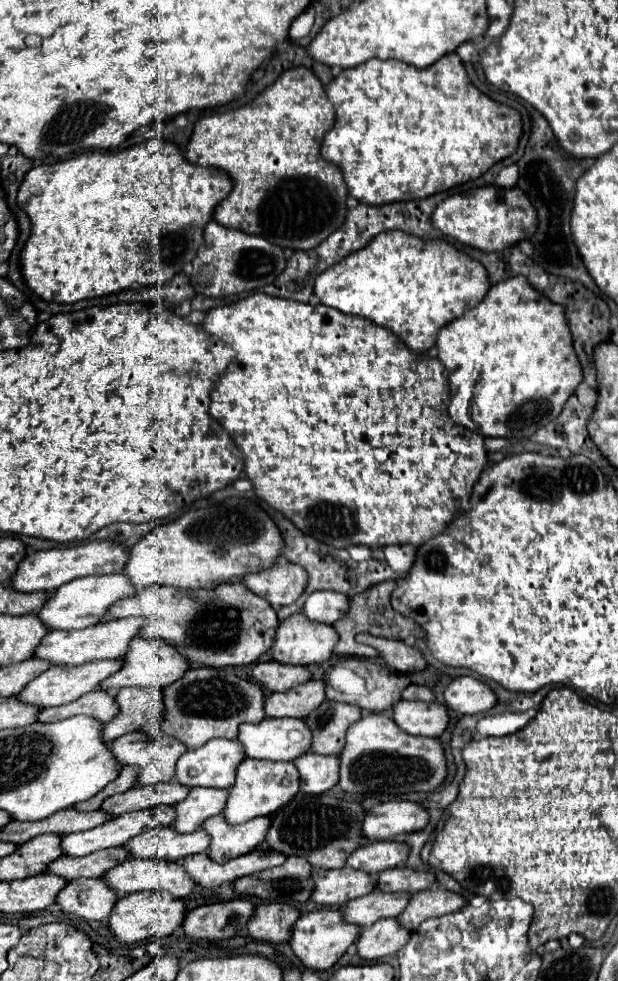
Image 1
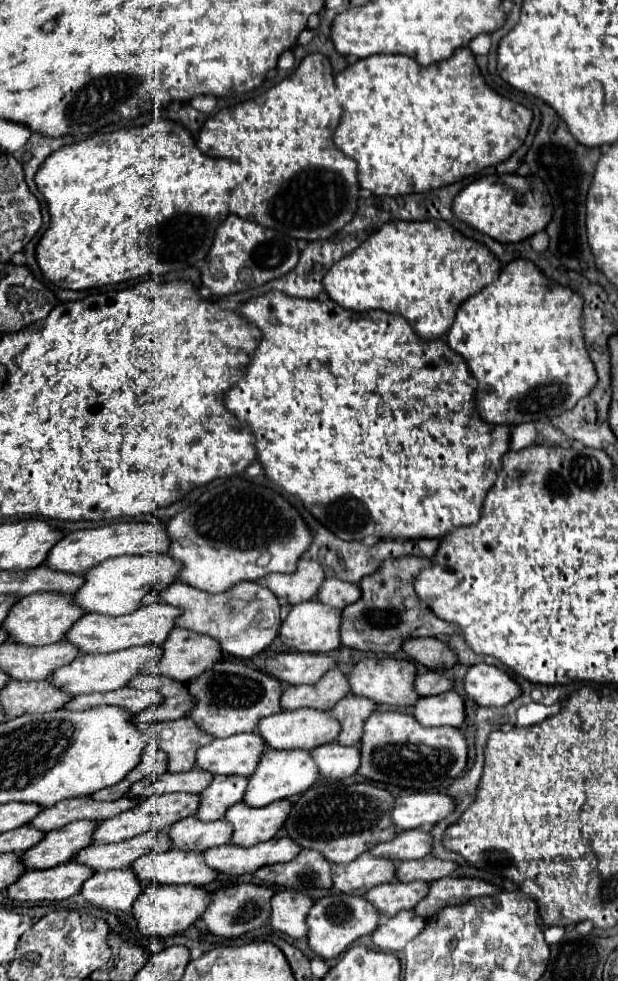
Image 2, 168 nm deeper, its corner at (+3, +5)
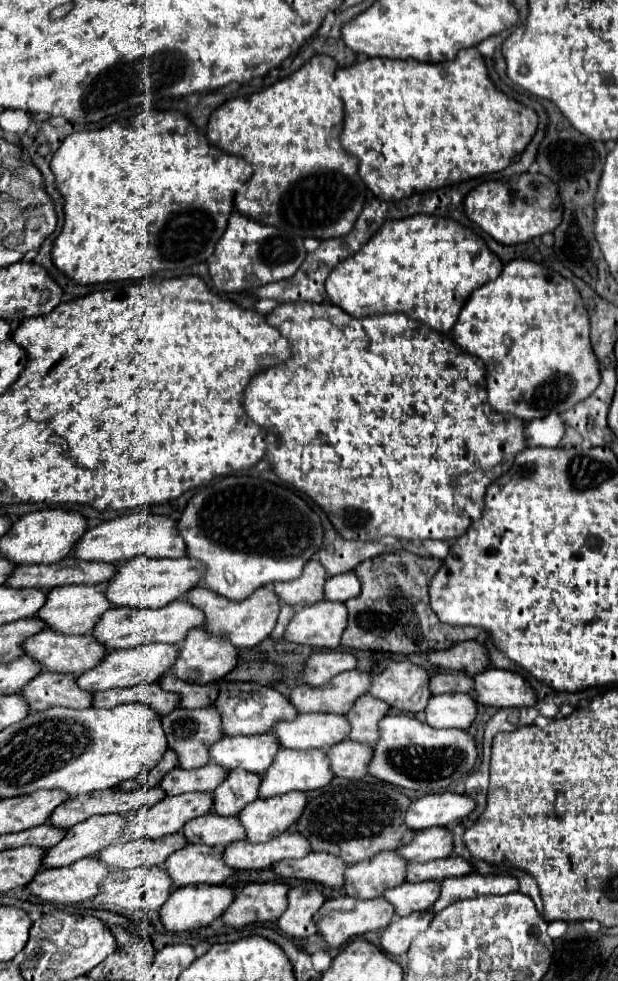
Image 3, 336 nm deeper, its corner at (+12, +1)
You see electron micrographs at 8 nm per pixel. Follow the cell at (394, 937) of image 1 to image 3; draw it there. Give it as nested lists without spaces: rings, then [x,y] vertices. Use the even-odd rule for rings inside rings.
[[[414,912],[404,918],[396,916],[390,922],[390,926],[380,934],[382,948],[392,956],[406,954],[410,948],[410,942],[430,926],[432,916],[434,916],[432,912]]]

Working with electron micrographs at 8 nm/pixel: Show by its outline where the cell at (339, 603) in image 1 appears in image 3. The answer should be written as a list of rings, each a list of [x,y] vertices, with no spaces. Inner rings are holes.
[[[346,572],[344,576],[332,576],[326,580],[324,598],[332,602],[346,602],[360,594],[360,580],[354,572]]]

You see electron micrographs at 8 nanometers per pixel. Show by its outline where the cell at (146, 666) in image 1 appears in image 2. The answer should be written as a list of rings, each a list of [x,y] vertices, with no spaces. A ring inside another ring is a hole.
[[[173,628],[165,644],[161,644],[161,650],[161,658],[157,662],[149,662],[145,672],[169,676],[181,682],[189,682],[203,674],[221,656],[219,644],[213,638],[183,628]]]

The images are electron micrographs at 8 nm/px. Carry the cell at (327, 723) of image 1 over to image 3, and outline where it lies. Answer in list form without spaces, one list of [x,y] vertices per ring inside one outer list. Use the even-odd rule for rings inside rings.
[[[364,694],[356,700],[354,708],[346,714],[352,726],[350,732],[350,740],[354,742],[364,742],[364,744],[376,744],[376,740],[380,738],[378,734],[378,722],[390,712],[390,706],[384,704],[382,700]]]

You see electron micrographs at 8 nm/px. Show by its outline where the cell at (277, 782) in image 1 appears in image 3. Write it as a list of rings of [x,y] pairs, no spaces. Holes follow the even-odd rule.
[[[280,748],[280,752],[274,758],[274,764],[264,772],[262,786],[260,786],[260,798],[272,798],[294,790],[316,790],[324,788],[332,782],[334,774],[328,764],[326,750],[290,750]]]

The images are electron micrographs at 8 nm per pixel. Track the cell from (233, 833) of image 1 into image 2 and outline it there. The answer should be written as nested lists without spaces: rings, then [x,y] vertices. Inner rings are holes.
[[[277,800],[267,808],[247,808],[243,802],[233,804],[225,812],[225,820],[233,826],[231,844],[249,848],[259,842],[267,842],[283,826],[289,810],[289,800]]]

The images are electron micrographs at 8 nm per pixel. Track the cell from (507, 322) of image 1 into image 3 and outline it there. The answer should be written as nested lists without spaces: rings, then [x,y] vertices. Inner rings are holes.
[[[516,258],[508,264],[504,264],[504,270],[502,274],[484,284],[480,290],[474,290],[472,296],[468,298],[468,302],[464,304],[460,316],[458,316],[458,322],[452,330],[452,338],[454,342],[468,354],[472,356],[478,356],[484,360],[486,368],[488,368],[488,374],[486,374],[486,380],[488,380],[488,402],[490,406],[496,410],[496,412],[502,412],[502,414],[514,414],[526,422],[534,420],[534,418],[544,418],[552,412],[566,412],[568,408],[572,408],[574,404],[578,404],[580,400],[586,400],[598,386],[600,386],[600,366],[598,366],[598,360],[596,360],[596,354],[592,352],[592,344],[590,344],[590,320],[588,320],[588,312],[584,308],[584,302],[582,302],[582,296],[578,292],[578,288],[564,276],[560,276],[556,270],[552,268],[546,268],[542,264],[536,264],[532,260],[524,260],[524,258]]]

